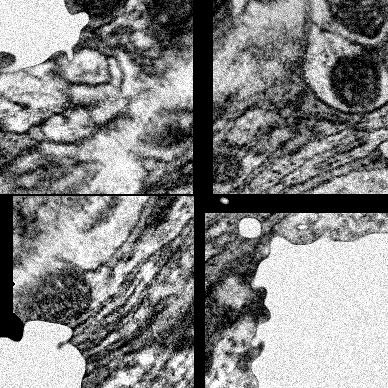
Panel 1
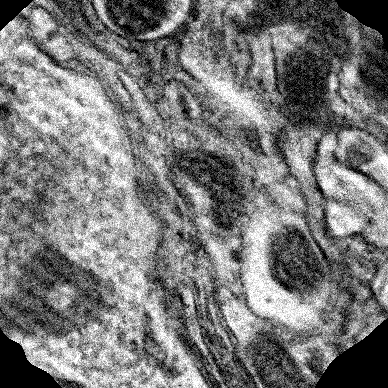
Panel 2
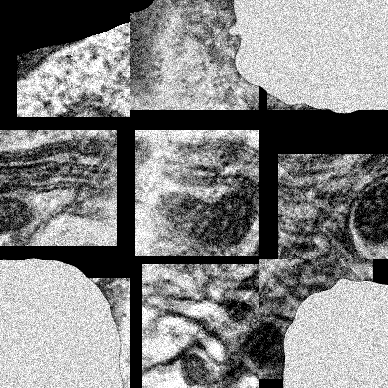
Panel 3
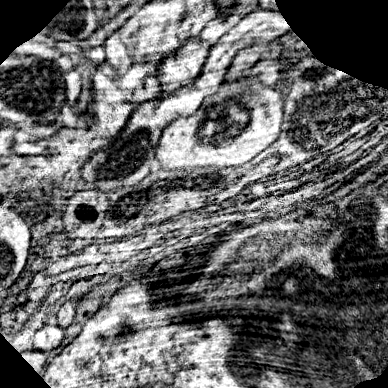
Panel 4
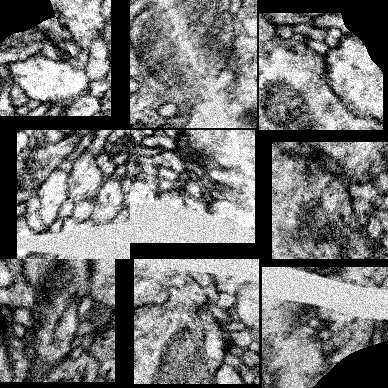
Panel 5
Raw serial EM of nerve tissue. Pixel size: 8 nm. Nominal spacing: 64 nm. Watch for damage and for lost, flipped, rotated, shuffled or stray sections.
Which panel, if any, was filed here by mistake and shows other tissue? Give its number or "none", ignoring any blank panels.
5

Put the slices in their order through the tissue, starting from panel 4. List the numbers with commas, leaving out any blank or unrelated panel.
4, 1, 2, 3

